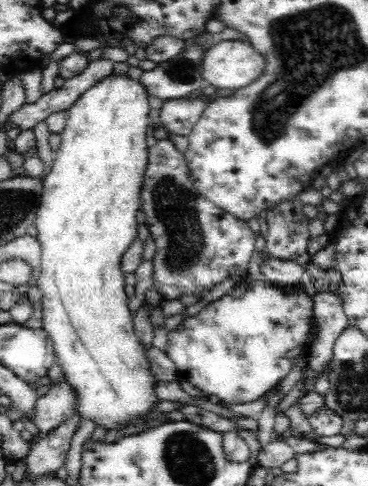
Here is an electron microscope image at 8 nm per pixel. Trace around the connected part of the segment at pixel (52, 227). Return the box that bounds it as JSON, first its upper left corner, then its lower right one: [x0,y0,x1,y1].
[35,74,157,427]

